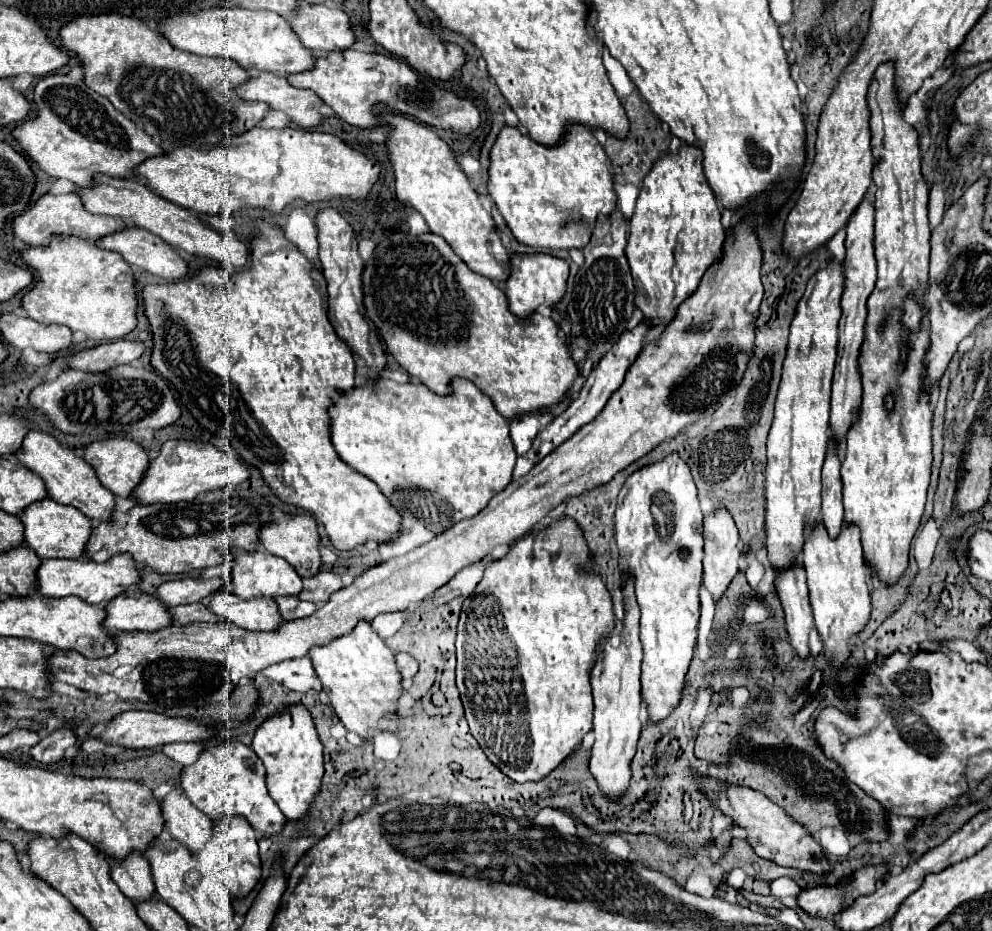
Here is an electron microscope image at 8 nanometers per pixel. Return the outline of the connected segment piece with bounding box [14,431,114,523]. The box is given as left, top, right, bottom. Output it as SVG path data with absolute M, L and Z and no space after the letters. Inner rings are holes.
M30 431L24 437L22 449L18 449L14 453L14 457L26 469L30 469L38 477L42 477L42 481L46 483L46 491L48 491L50 499L56 499L58 503L64 503L64 505L74 505L86 517L90 517L94 523L108 521L108 517L112 515L114 495L106 487L102 487L102 483L98 481L94 469L84 459L80 459L72 449L60 447L60 443L50 433Z

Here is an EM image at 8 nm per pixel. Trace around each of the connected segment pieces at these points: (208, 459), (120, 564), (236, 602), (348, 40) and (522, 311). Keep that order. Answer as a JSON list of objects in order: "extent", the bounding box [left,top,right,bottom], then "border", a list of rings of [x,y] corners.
[{"extent":[130,441,250,505],"border":[[[166,441],[154,457],[142,477],[142,481],[132,491],[130,499],[140,505],[150,503],[180,503],[180,501],[192,501],[198,493],[206,493],[218,487],[236,487],[242,481],[246,481],[250,475],[248,465],[242,463],[236,455],[226,453],[218,447],[212,447],[208,443],[198,441]]]},{"extent":[36,555,140,605],"border":[[[116,555],[110,557],[104,563],[96,561],[86,561],[86,559],[42,559],[40,563],[40,573],[36,573],[36,589],[40,589],[40,595],[44,597],[80,597],[82,601],[90,605],[102,605],[116,595],[124,593],[130,585],[138,583],[140,571],[134,565],[130,555]]]},{"extent":[204,589,282,631],"border":[[[220,589],[220,593],[206,597],[204,603],[208,609],[212,609],[212,613],[236,623],[242,629],[268,631],[276,629],[282,623],[278,607],[270,597],[254,597],[252,601],[244,601],[242,597]]]},{"extent":[288,3,354,53],"border":[[[300,3],[298,9],[288,15],[288,23],[300,43],[314,53],[348,49],[354,43],[350,19],[340,7]]]},{"extent":[502,253,568,317],"border":[[[532,253],[532,255],[510,255],[510,277],[502,283],[502,289],[508,297],[508,305],[516,317],[528,317],[540,303],[554,305],[562,299],[566,291],[566,279],[568,279],[568,263],[564,259]]]}]

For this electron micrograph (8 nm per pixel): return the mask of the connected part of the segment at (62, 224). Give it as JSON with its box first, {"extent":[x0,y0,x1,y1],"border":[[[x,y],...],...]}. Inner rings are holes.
{"extent":[12,193,126,245],"border":[[[46,193],[42,195],[36,203],[32,203],[24,213],[16,215],[16,219],[12,219],[14,225],[14,237],[18,237],[20,241],[24,241],[26,245],[44,245],[48,241],[50,235],[58,233],[58,235],[74,235],[86,241],[96,241],[96,237],[104,237],[108,233],[114,233],[118,229],[124,229],[126,223],[120,217],[104,217],[104,215],[92,215],[82,207],[82,201],[76,193],[68,193],[68,195],[52,195]]]}

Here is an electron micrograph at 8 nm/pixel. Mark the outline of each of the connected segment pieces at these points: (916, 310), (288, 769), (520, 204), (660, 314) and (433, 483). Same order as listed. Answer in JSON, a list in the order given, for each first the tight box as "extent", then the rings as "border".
[{"extent":[902,297,924,331],"border":[[[908,297],[906,303],[904,303],[904,317],[902,317],[904,327],[908,327],[908,329],[912,329],[912,331],[918,331],[922,319],[924,319],[922,309],[918,307],[918,303],[916,303],[912,297]]]},{"extent":[252,703,324,819],"border":[[[302,703],[290,705],[288,711],[274,713],[256,727],[252,749],[266,767],[266,787],[270,797],[288,819],[300,819],[308,813],[310,801],[320,789],[320,779],[324,775],[322,743],[310,711]]]},{"extent":[488,125,616,249],"border":[[[504,125],[490,149],[488,193],[512,235],[530,247],[582,249],[598,215],[616,207],[606,153],[584,125],[570,125],[558,145],[540,145],[518,127]]]},{"extent":[626,145,726,329],"border":[[[680,145],[676,155],[664,153],[652,165],[650,173],[644,177],[634,215],[630,219],[630,237],[626,245],[626,257],[634,277],[634,287],[636,287],[634,303],[636,307],[642,309],[644,317],[650,319],[654,327],[660,327],[660,329],[664,329],[672,321],[676,307],[690,293],[694,293],[704,271],[716,259],[722,257],[726,231],[720,223],[720,207],[716,203],[716,197],[704,177],[702,161],[704,161],[704,155],[696,145]]]},{"extent":[328,377,516,533],"border":[[[386,377],[366,379],[366,383],[362,387],[354,387],[352,391],[336,395],[334,405],[328,409],[328,415],[330,415],[330,437],[332,437],[332,445],[334,445],[336,453],[338,453],[338,457],[348,467],[352,467],[354,471],[358,471],[358,473],[366,475],[368,479],[372,479],[378,485],[378,489],[384,493],[384,497],[392,503],[392,507],[402,517],[410,517],[414,521],[420,521],[434,533],[440,533],[440,531],[452,527],[454,523],[458,523],[458,521],[462,521],[466,517],[474,517],[512,479],[512,469],[514,469],[514,463],[516,463],[516,451],[514,451],[514,445],[510,441],[510,435],[508,435],[508,421],[496,411],[496,407],[488,399],[488,395],[484,395],[468,379],[458,379],[456,377],[456,381],[452,381],[452,393],[448,393],[448,395],[436,395],[428,387],[424,387],[422,383],[396,383],[392,379],[386,379]]]}]

